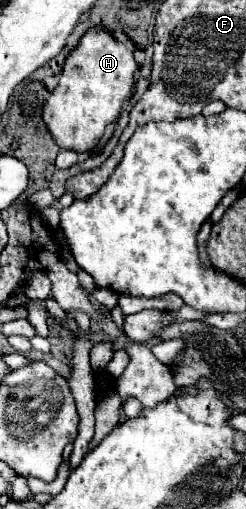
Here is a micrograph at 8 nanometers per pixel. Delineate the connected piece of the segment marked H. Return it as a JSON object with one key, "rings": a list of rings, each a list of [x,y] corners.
{"rings":[[[102,28],[88,30],[80,44],[68,54],[60,82],[42,108],[42,120],[54,142],[74,152],[92,150],[102,140],[108,124],[116,122],[124,100],[132,94],[136,68],[132,50],[114,40],[110,32]]]}

